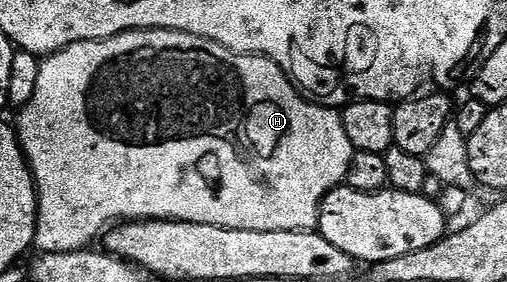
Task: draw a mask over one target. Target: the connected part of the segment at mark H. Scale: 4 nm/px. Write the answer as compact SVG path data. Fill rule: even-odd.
M167 28L155 30L137 30L135 32L124 32L120 36L111 36L109 40L87 40L66 46L60 52L43 57L40 60L38 70L38 86L34 86L34 98L30 98L28 104L19 109L20 128L18 124L18 139L24 150L24 159L27 160L32 170L32 178L36 181L36 239L34 248L37 253L41 252L78 252L89 247L92 239L99 237L105 231L106 226L113 222L135 222L137 220L181 220L187 224L209 224L219 228L233 228L234 230L258 230L259 232L306 232L315 229L320 222L320 203L324 195L339 188L348 179L350 162L354 151L350 138L346 138L346 126L343 115L335 107L325 106L319 102L313 102L307 95L301 93L300 89L292 83L289 76L277 66L272 60L264 56L246 56L242 52L232 52L226 46L222 46L213 40L198 38L194 34L185 32L169 32Z

